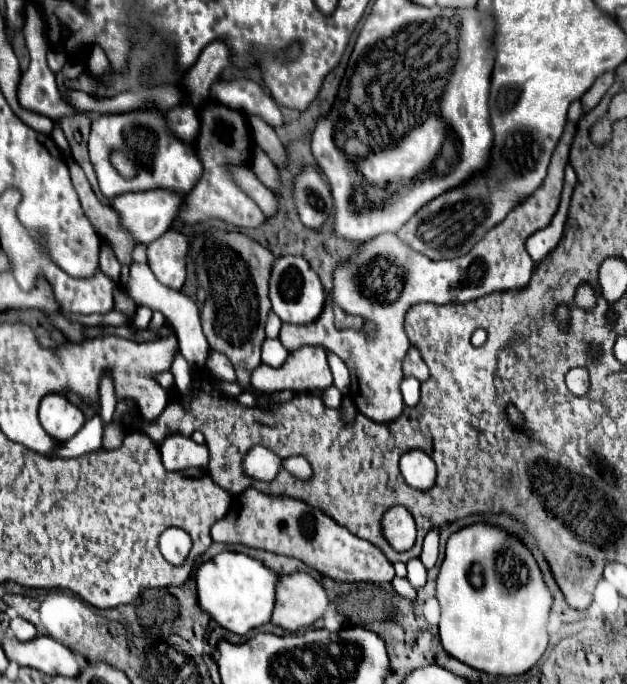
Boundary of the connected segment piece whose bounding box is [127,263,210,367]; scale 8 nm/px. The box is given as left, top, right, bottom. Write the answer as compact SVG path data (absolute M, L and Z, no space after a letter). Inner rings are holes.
M133 263L131 265L131 279L127 285L127 293L135 299L137 305L147 305L153 311L161 311L165 315L165 319L173 325L173 331L177 335L179 351L191 367L205 365L210 347L202 330L199 307L195 305L195 301L191 297L183 295L181 291L173 291L173 289L167 289L165 285L161 285L155 279L155 275L151 273L151 269L147 267L147 263Z

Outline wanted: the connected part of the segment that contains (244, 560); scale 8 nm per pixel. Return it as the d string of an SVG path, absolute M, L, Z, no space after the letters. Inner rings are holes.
M219 553L207 563L201 563L195 569L197 583L197 603L203 613L209 615L219 627L245 635L255 627L269 623L271 611L275 607L275 583L279 575L275 575L265 563L251 559L243 553Z

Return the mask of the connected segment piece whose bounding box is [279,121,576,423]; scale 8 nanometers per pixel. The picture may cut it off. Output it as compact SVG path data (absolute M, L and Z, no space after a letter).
M567 123L563 137L553 153L547 179L541 187L519 203L497 227L493 227L467 255L451 261L431 261L417 251L411 251L393 233L379 235L361 245L359 255L351 263L343 263L335 271L333 301L351 315L361 315L375 323L375 333L369 337L362 330L337 330L333 327L333 309L327 301L321 317L311 325L283 325L279 341L287 351L295 351L306 345L321 346L333 351L351 371L351 399L359 413L375 423L395 421L403 413L403 399L399 383L403 381L403 359L409 349L405 333L405 313L417 303L467 303L495 291L523 289L533 273L533 259L525 249L527 237L547 227L559 207L563 171L569 163L569 149L576 133L576 125Z

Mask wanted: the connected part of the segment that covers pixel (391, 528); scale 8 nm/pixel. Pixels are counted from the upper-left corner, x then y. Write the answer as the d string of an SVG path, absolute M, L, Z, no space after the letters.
M401 505L391 507L381 519L381 533L395 551L407 551L415 543L415 521Z

